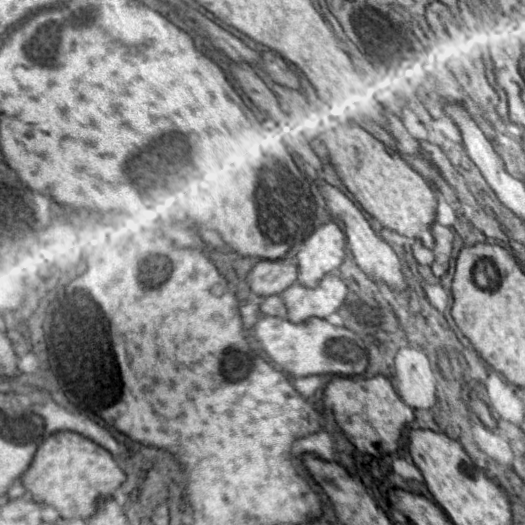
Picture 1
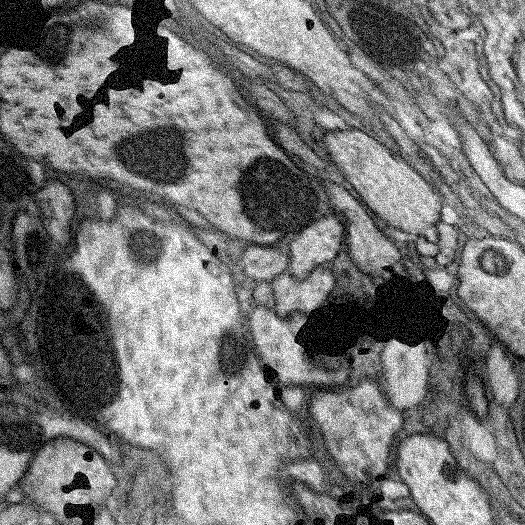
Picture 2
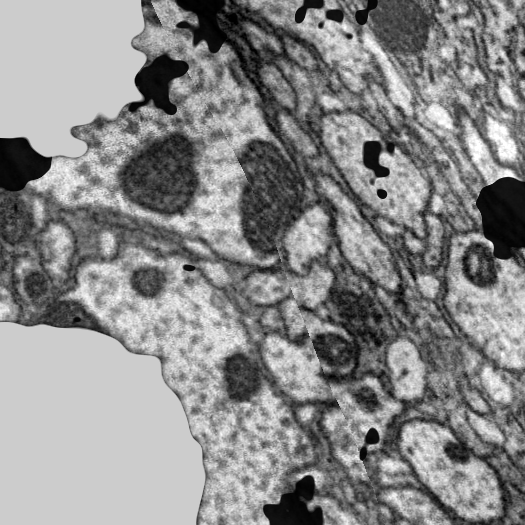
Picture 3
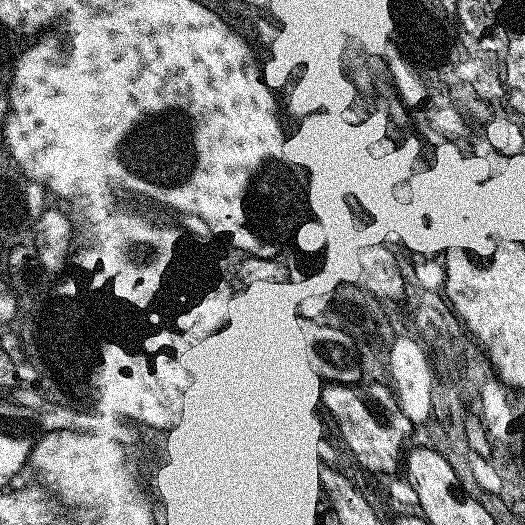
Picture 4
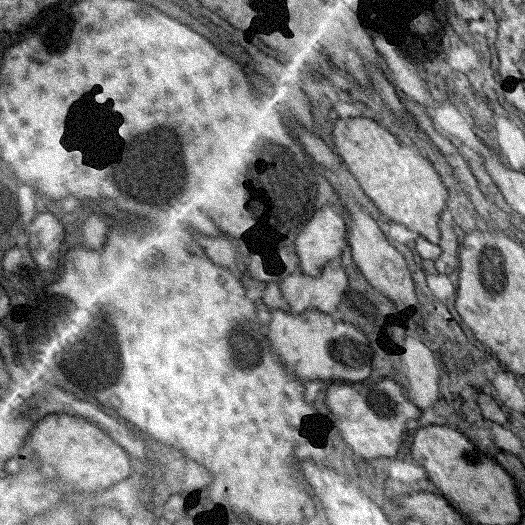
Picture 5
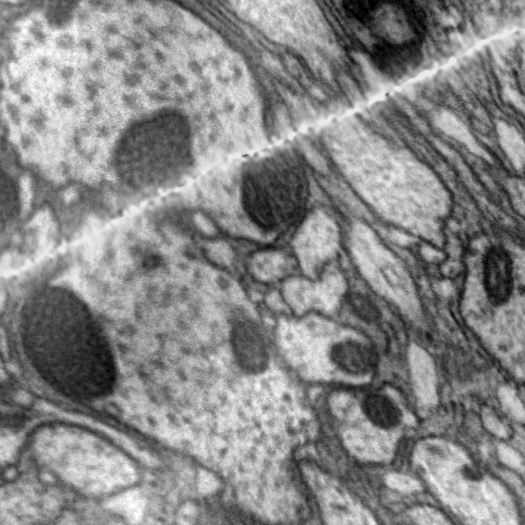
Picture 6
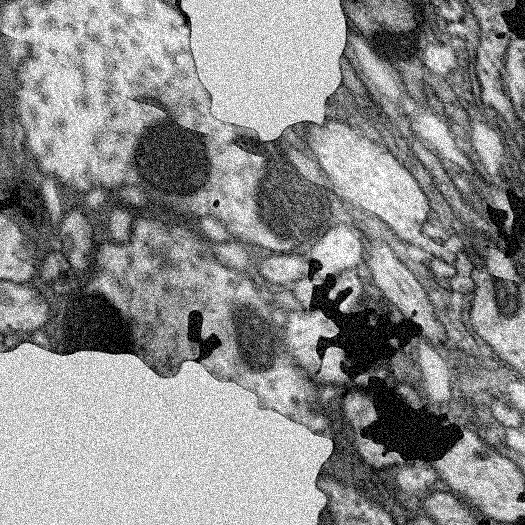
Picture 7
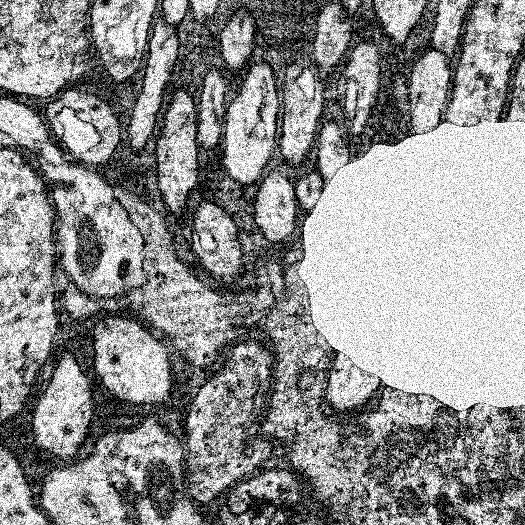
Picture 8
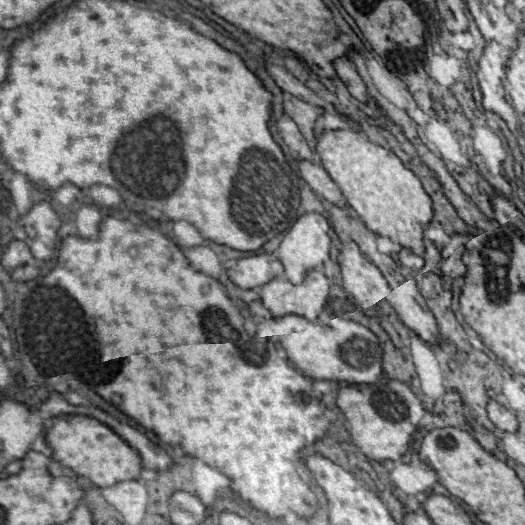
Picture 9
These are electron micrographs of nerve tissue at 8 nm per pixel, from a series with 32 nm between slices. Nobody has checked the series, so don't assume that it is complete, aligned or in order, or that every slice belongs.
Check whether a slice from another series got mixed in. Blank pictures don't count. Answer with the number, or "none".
8

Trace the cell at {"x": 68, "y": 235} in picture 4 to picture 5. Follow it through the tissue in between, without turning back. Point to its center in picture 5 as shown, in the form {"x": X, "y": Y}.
{"x": 48, "y": 228}

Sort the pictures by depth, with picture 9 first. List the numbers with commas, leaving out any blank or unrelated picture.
9, 7, 6, 5, 4, 3, 2, 1

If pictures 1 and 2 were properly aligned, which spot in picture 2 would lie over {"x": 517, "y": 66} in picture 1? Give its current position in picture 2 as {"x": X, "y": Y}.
{"x": 510, "y": 61}

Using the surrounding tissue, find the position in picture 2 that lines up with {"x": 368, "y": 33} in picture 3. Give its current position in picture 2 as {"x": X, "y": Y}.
{"x": 357, "y": 52}

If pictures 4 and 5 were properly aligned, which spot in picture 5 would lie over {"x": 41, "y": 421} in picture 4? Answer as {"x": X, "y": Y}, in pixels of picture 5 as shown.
{"x": 39, "y": 403}

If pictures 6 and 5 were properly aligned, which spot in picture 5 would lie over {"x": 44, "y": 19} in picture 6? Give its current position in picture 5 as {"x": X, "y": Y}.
{"x": 43, "y": 47}

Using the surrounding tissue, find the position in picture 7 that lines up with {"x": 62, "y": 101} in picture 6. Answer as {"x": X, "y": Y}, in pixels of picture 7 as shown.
{"x": 81, "y": 106}

